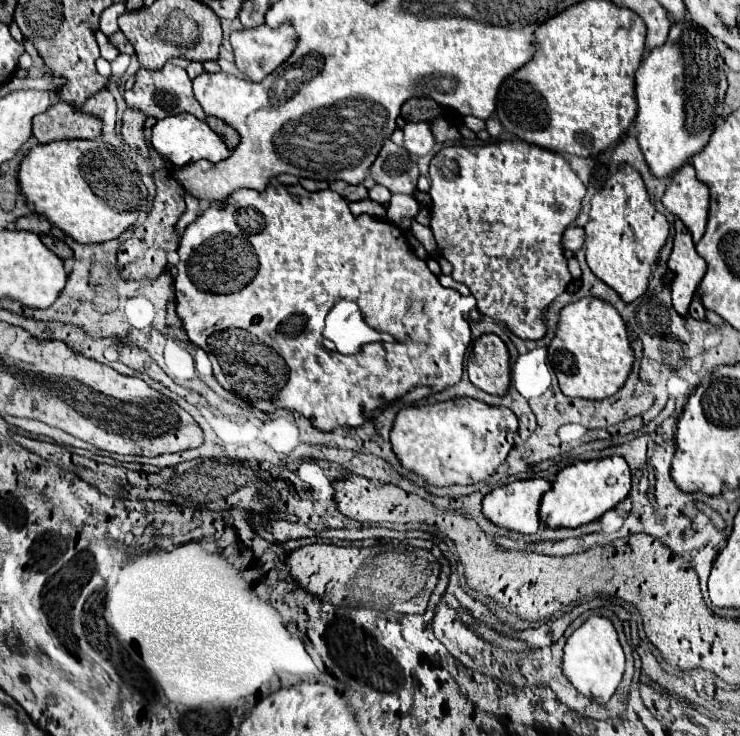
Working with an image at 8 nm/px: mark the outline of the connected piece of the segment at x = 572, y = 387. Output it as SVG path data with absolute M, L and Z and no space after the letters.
M584 297L566 305L560 313L556 337L548 347L548 361L566 397L606 399L614 395L622 389L634 365L624 319L612 305L596 297Z

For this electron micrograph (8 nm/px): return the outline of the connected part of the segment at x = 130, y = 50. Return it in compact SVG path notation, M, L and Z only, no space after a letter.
M114 33L110 35L110 41L120 49L120 53L126 53L126 55L134 55L134 45L122 35L122 33Z

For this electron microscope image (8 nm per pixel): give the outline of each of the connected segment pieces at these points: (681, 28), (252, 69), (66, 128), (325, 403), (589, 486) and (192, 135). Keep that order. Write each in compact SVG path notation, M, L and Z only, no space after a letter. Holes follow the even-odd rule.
M690 19L674 23L666 43L648 51L636 71L638 143L656 177L670 175L708 143L716 121L714 103L724 93L724 59L714 37Z
M258 25L256 29L244 29L244 31L234 31L230 35L230 43L234 47L234 57L238 69L252 81L262 81L266 75L270 75L276 67L280 67L294 51L296 47L296 31L292 25L280 25L276 29L268 25Z
M62 101L34 119L34 137L40 143L58 139L98 139L100 135L102 125L98 117L86 115Z
M268 185L262 193L252 191L252 189L234 191L222 205L210 205L206 211L202 211L200 217L196 217L194 223L190 223L186 227L186 231L180 239L180 245L178 245L178 255L180 255L180 263L176 265L178 271L174 277L176 311L178 311L178 317L182 319L188 339L196 347L200 347L208 353L212 367L214 367L214 377L218 379L218 383L226 391L234 393L236 397L248 401L250 405L254 405L266 413L272 413L282 407L294 409L298 413L302 413L304 417L308 417L312 421L312 425L316 425L322 431L332 431L336 427L360 427L364 421L370 419L372 409L382 409L390 403L396 403L396 401L404 399L404 395L406 395L406 401L426 399L428 395L438 393L438 391L446 389L448 385L456 385L462 377L464 355L470 345L470 325L464 319L464 310L474 308L471 298L462 296L456 289L442 287L438 277L428 269L426 261L422 261L420 257L414 255L414 251L406 243L406 237L400 227L396 227L388 221L376 219L376 217L352 215L348 209L348 203L336 191L326 189L326 191L310 193L302 185L292 185L292 187ZM340 299L350 299L350 301L358 303L360 311L364 315L364 321L370 327L374 327L376 331L390 333L394 337L394 341L364 345L362 351L355 354L338 353L334 349L332 341L326 341L322 337L322 329L324 329L324 317L328 315L328 309L332 309L332 305Z
M618 455L568 465L556 475L552 489L544 495L540 505L540 519L554 529L580 527L590 521L596 521L606 511L614 509L620 501L626 499L626 495L630 493L630 477L632 475L630 475L628 463Z
M182 113L182 115L172 115L166 117L162 121L158 121L152 127L152 147L166 159L170 159L176 167L206 159L210 163L218 163L222 159L226 159L232 151L226 147L226 143L222 141L222 137L218 137L204 121L198 121L196 117Z

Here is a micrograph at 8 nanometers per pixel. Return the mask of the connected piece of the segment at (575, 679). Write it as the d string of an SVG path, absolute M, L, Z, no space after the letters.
M592 615L586 619L584 625L580 625L570 639L564 645L564 659L562 659L562 671L570 679L570 683L586 697L608 703L614 695L616 687L622 681L624 675L624 651L618 643L618 635L610 619Z

